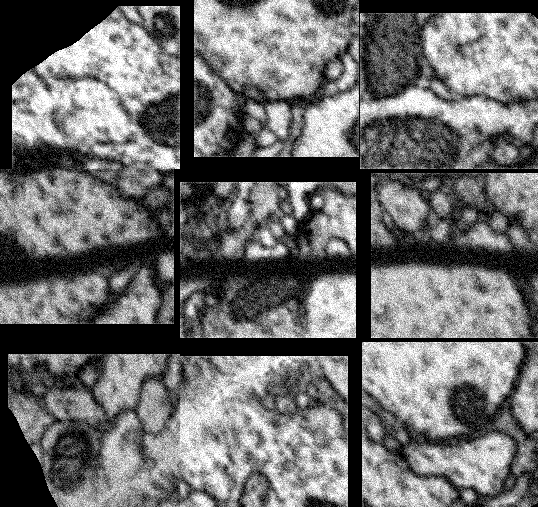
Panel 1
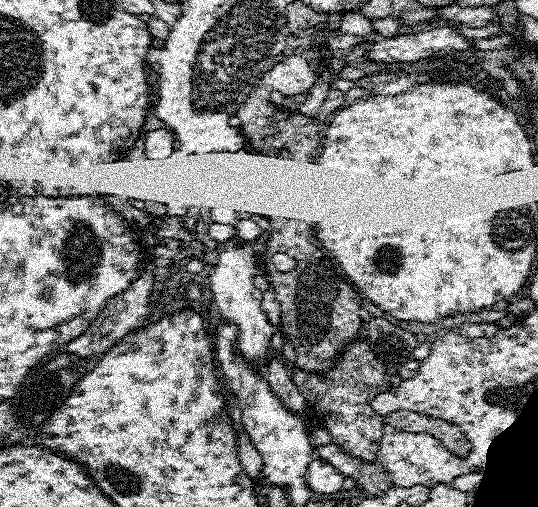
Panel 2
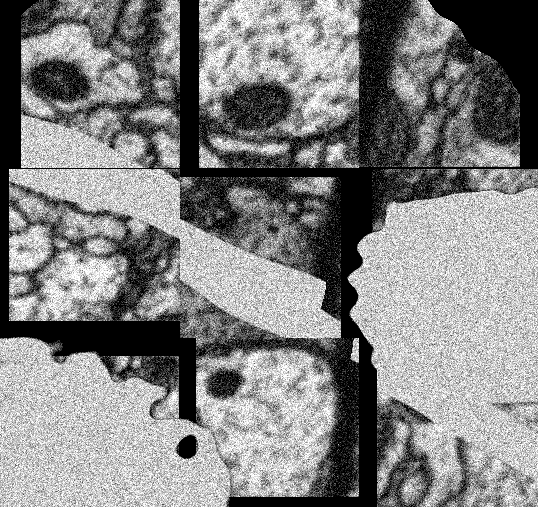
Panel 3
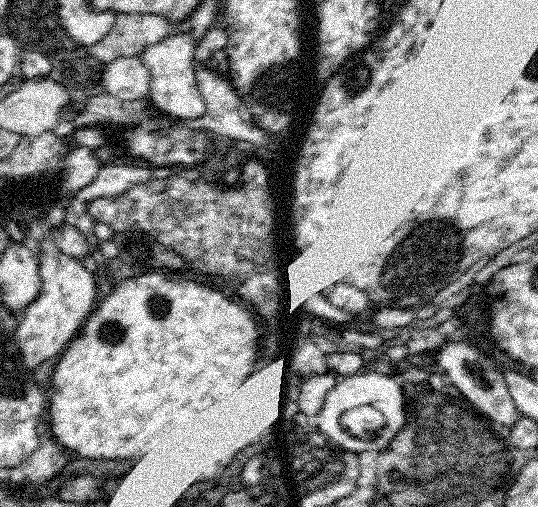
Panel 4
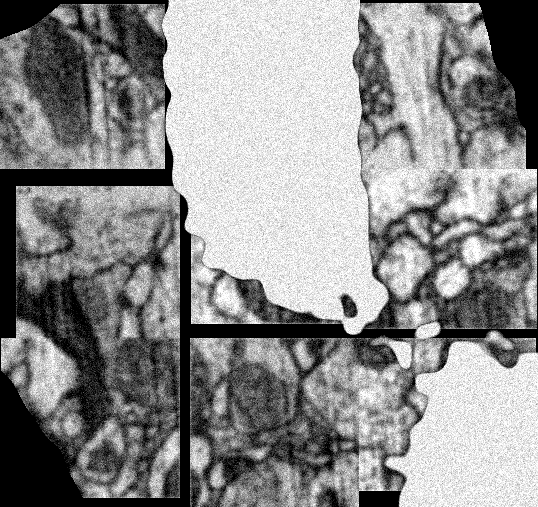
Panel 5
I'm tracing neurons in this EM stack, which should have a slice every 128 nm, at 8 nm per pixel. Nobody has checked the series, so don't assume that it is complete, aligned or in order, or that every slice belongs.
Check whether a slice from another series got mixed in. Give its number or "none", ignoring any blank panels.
5

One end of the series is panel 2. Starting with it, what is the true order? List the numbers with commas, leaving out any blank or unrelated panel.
2, 1, 3, 4

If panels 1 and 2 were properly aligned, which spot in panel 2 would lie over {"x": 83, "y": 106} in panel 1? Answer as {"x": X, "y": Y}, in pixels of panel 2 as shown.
{"x": 17, "y": 336}

